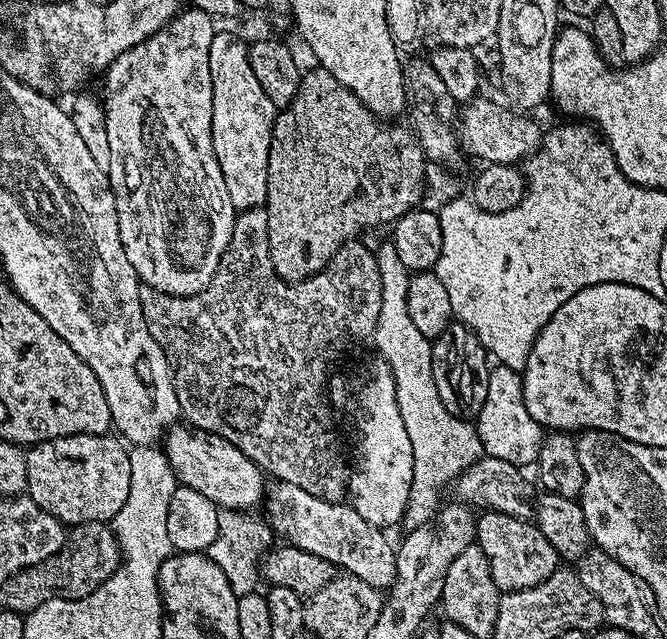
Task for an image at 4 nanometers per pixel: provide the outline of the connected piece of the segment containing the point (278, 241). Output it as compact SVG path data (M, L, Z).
M319 66L300 77L298 94L276 113L270 138L266 198L262 205L270 238L270 262L282 279L295 282L321 272L341 246L367 228L393 222L413 211L426 196L426 157L411 127L384 122Z

